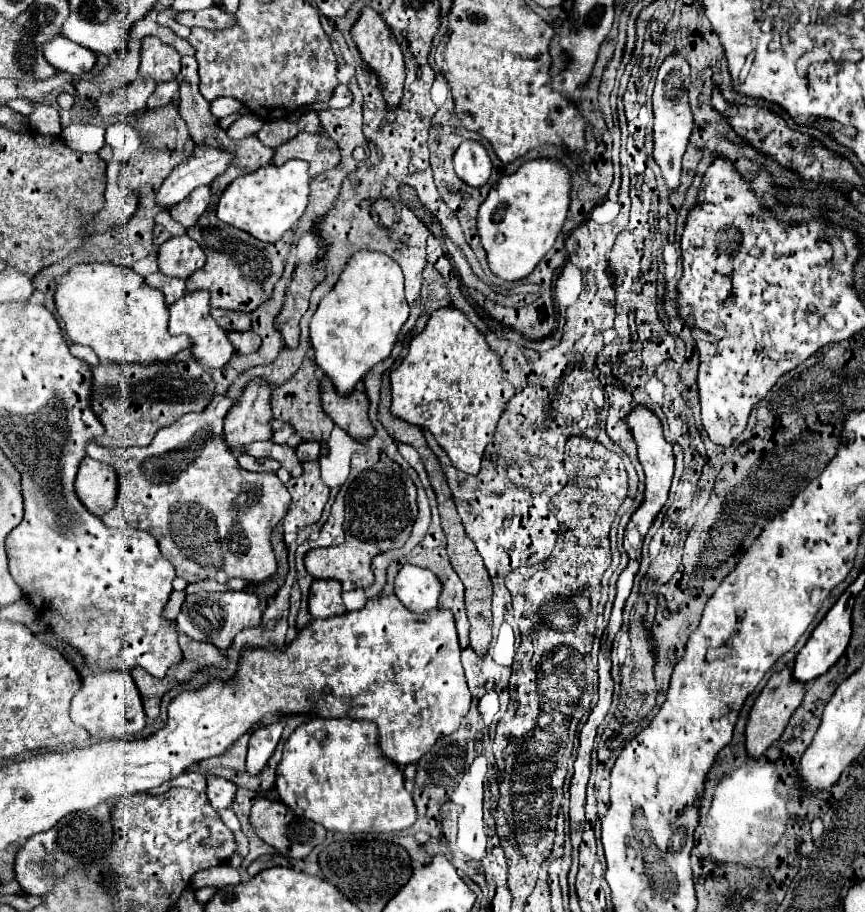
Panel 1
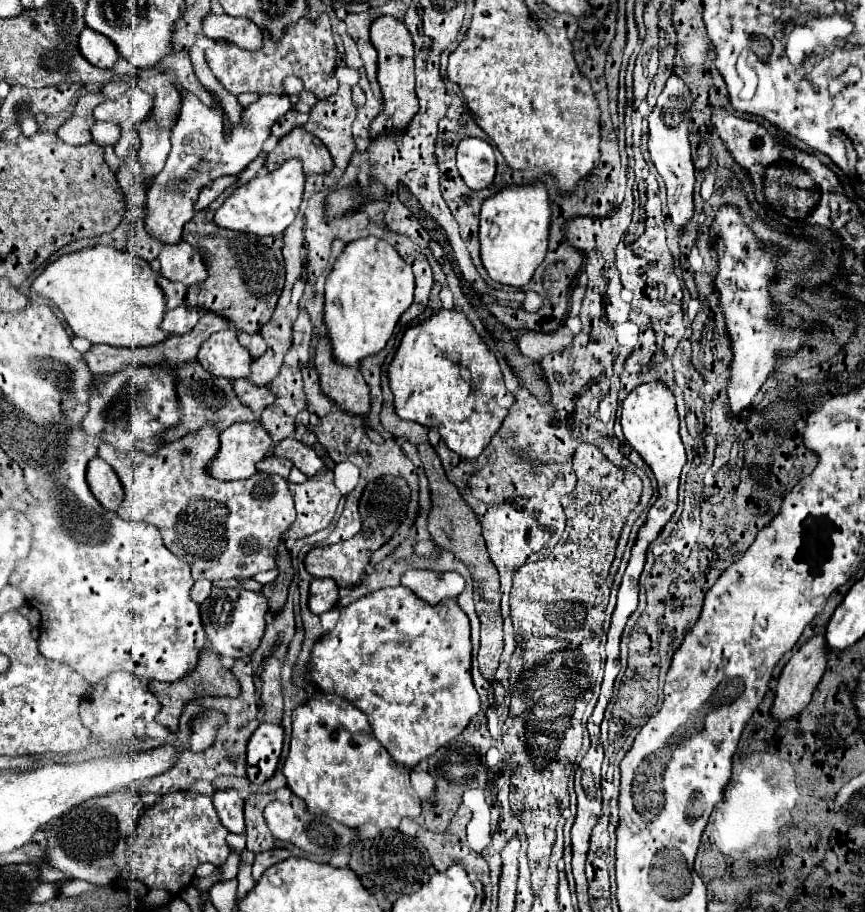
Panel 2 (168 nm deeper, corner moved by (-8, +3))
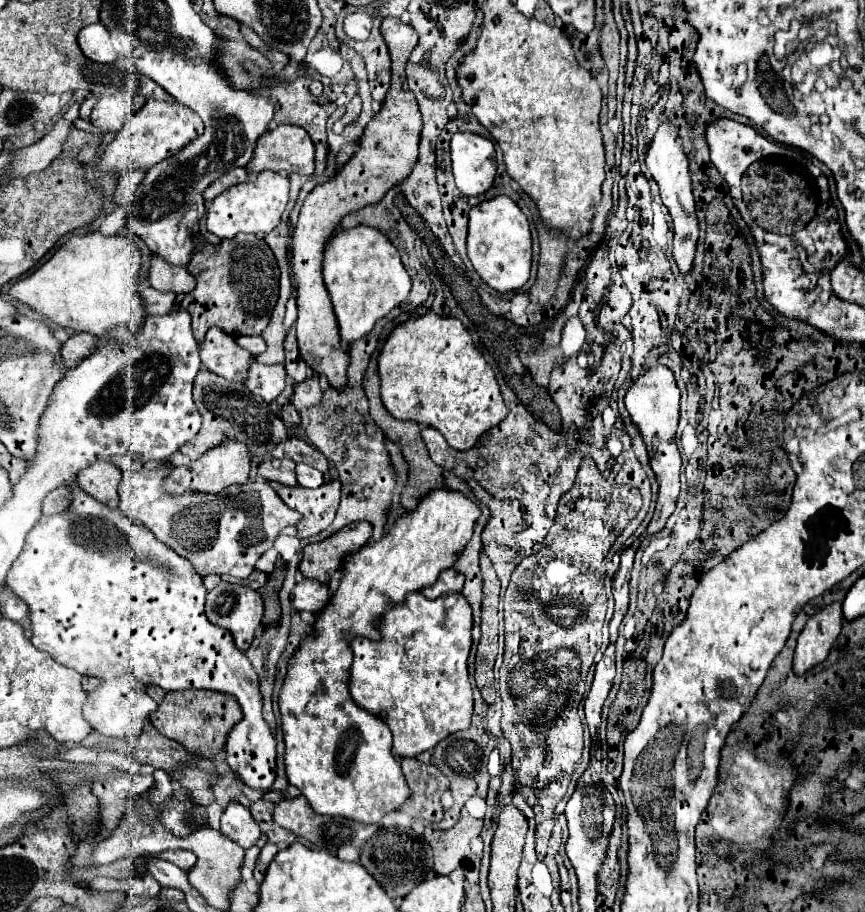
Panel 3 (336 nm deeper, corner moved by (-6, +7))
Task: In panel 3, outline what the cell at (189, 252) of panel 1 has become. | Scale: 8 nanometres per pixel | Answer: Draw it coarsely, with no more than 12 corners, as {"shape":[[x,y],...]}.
{"shape":[[153,258],[151,288],[187,294],[195,278],[187,268],[177,268]]}

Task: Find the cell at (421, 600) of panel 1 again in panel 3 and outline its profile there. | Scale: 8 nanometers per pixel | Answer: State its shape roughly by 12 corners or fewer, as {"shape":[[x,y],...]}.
{"shape":[[455,568],[443,570],[437,582],[421,592],[439,598],[445,592],[461,592],[465,576]]}

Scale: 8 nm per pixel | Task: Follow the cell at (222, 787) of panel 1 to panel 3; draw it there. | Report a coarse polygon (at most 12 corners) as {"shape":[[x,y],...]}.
{"shape":[[239,802],[221,816],[221,832],[243,848],[259,840],[259,824]]}

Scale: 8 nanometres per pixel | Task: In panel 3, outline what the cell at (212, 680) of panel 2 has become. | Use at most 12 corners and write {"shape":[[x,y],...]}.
{"shape":[[211,690],[165,692],[149,716],[189,754],[215,758],[243,718]]}

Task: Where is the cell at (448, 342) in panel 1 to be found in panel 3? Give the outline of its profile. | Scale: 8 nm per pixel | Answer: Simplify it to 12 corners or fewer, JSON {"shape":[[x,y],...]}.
{"shape":[[457,318],[399,324],[377,368],[397,420],[469,450],[509,412]]}

